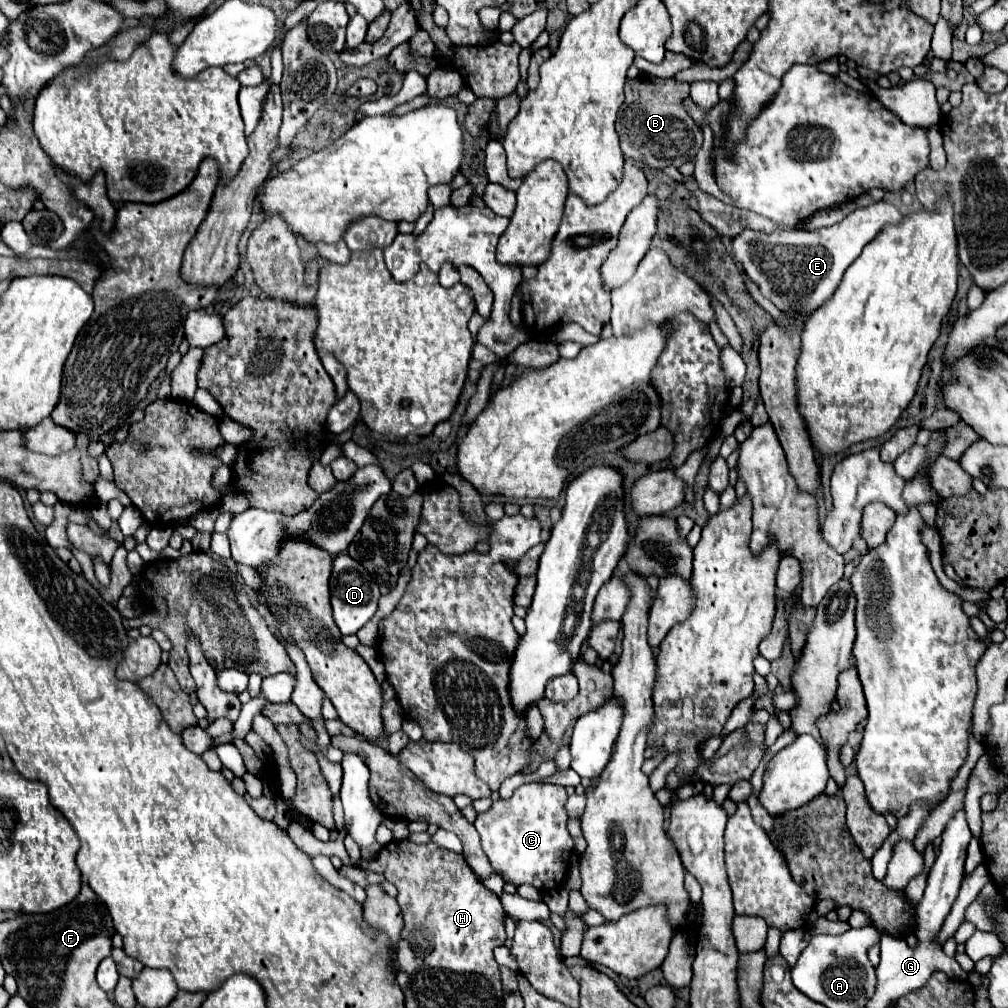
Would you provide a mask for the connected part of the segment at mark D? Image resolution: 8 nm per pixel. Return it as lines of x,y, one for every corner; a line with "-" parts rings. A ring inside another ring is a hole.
339,554
333,560
331,572
331,604
333,604
333,618
341,630
341,634
357,634
357,630
371,620
377,610
379,600
379,586
371,578
371,574
349,554

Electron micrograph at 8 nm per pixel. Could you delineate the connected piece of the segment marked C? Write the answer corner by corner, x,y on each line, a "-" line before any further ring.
523,784
511,798
499,798
487,812
477,816
475,830
481,836
483,852
505,882
515,886
531,884
541,892
563,884
569,868
569,856
573,852
573,838
567,830
565,802
567,794
563,786

